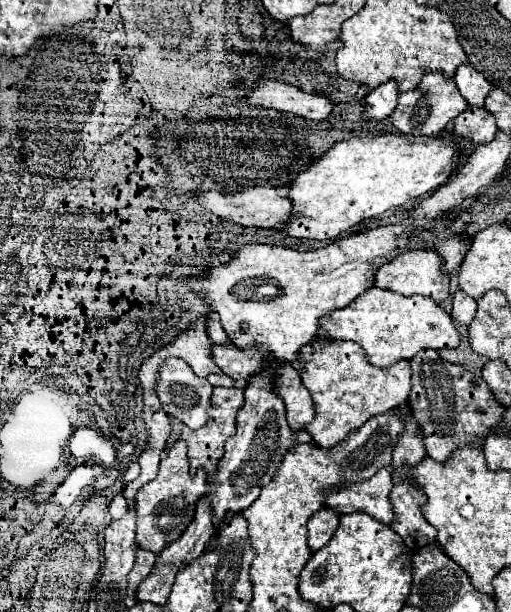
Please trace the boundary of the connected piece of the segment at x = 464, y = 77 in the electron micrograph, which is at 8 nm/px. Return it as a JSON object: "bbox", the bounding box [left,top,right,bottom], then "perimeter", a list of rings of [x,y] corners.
{"bbox":[453,63,491,107],"perimeter":[[[469,63],[461,65],[457,69],[453,81],[469,107],[483,107],[483,101],[489,95],[491,85],[487,83],[487,79],[479,71],[475,71]]]}

